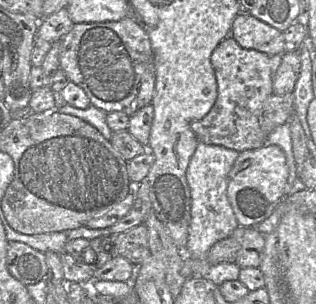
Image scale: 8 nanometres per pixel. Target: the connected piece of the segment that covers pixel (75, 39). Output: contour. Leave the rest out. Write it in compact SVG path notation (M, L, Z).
M131 17L120 21L76 23L60 41L60 68L68 81L80 86L91 105L105 113L124 112L128 116L151 104L156 84L156 70L147 32Z

